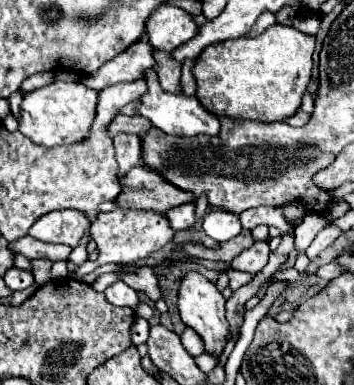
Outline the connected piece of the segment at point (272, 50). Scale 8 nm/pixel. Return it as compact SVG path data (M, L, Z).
M272 25L258 37L238 37L222 41L204 49L204 53L194 63L194 77L198 85L196 97L202 107L218 117L232 119L252 119L262 123L284 121L296 113L302 105L302 97L308 91L312 79L312 53L314 53L314 35L306 35L290 25Z

